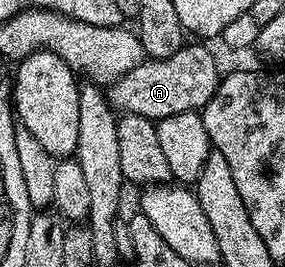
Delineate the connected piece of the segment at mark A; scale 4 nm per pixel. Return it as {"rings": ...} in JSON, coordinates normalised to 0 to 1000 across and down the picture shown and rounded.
{"rings":[[[653,165],[628,195],[582,217],[523,217],[488,236],[418,300],[382,311],[375,363],[400,416],[484,427],[540,449],[614,434],[628,419],[695,419],[754,360],[782,262],[761,251],[747,202],[719,165]]]}

